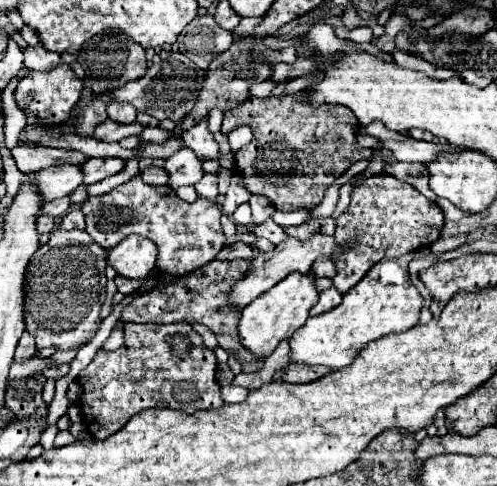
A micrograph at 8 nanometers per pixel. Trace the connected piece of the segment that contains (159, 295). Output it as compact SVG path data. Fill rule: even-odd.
M215 259L215 261L207 263L207 267L197 269L195 273L179 277L175 283L161 283L161 287L139 295L129 305L125 305L119 315L119 321L123 321L123 323L177 323L177 321L203 323L215 333L219 345L229 355L237 355L241 365L247 365L249 361L253 361L253 357L239 343L237 321L241 317L241 311L229 309L227 295L229 295L233 283L239 281L241 275L247 271L249 263L251 261L241 261L241 259L235 259L235 261Z

